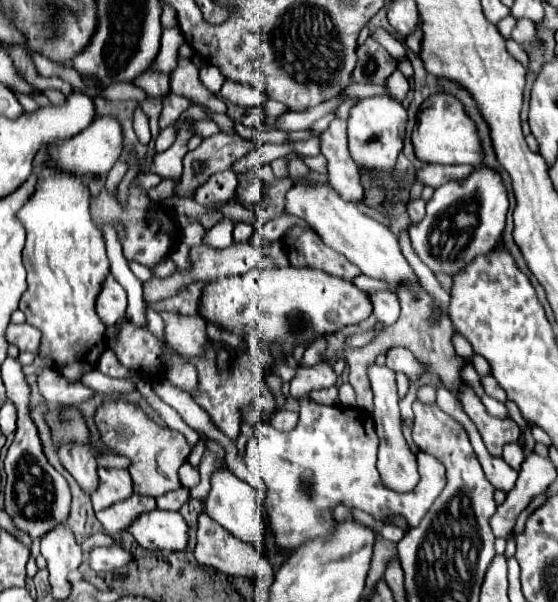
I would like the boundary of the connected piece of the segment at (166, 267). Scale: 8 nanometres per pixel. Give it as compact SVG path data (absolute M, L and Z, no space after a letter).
M168 255L164 256L161 261L156 264L152 270L153 270L153 277L159 275L166 275L168 277L169 274L172 274L173 267L176 267L175 263L170 259Z

